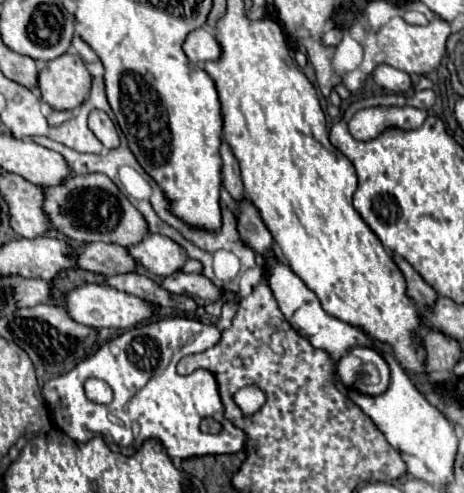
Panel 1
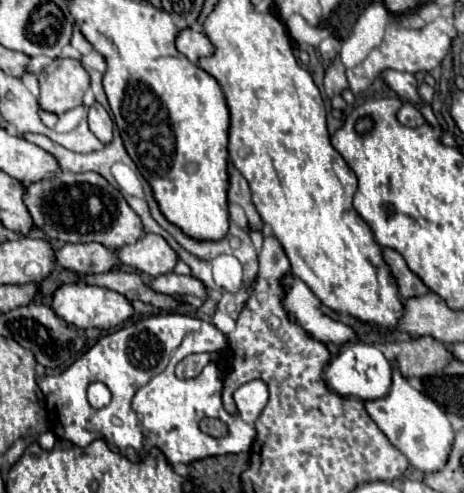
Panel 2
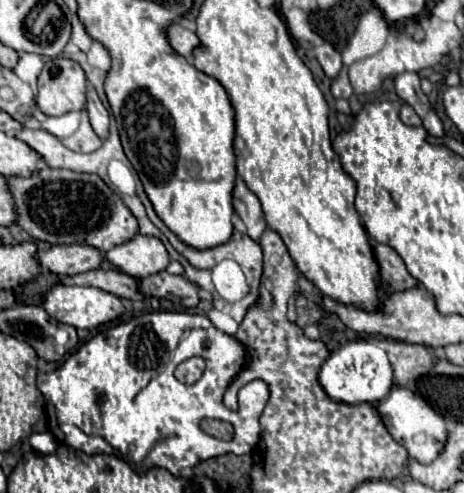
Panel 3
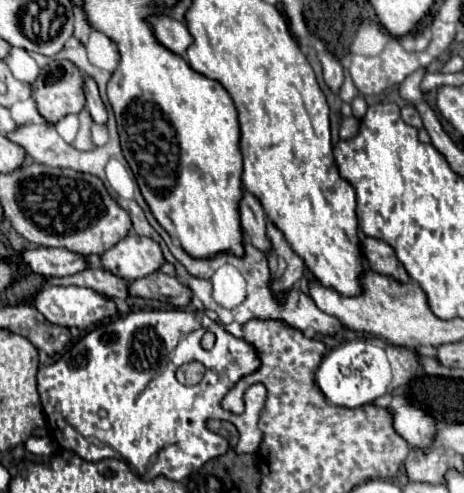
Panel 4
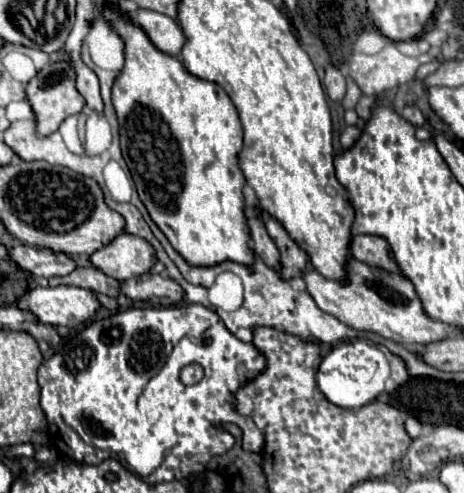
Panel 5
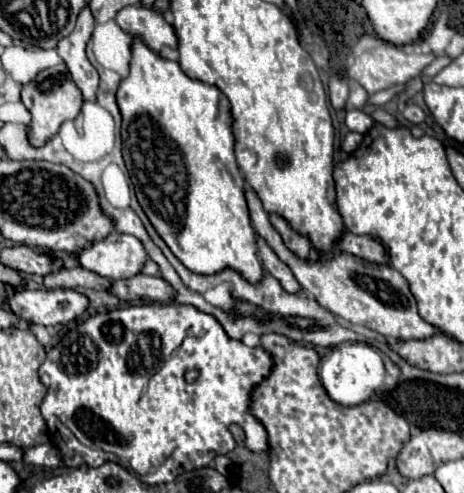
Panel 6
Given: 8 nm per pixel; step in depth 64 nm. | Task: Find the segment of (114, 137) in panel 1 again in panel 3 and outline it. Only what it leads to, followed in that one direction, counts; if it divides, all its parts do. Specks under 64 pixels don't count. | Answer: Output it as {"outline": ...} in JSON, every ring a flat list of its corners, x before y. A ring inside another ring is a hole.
{"outline":[[94,88,88,90,88,104,86,104,86,110,90,114,90,124,92,124,92,130,104,140,108,138,108,130,110,130,110,114,108,110,102,106,98,94,94,92]]}

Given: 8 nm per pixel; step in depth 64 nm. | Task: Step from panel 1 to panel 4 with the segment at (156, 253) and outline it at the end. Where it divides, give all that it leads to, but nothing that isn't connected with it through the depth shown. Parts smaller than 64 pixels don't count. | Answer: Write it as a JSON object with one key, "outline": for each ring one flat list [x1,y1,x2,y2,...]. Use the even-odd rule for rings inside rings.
{"outline":[[130,234,108,252,104,252,102,264,112,274,132,282,160,270,160,266,164,264,164,256,160,244,152,238]]}

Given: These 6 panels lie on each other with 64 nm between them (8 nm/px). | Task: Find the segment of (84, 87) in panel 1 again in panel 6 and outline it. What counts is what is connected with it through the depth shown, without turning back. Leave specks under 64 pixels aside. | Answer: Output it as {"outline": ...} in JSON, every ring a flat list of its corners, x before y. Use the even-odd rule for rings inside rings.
{"outline":[[58,64,54,68,42,70,32,82,28,82,22,88,22,102,24,106,30,110,32,114,32,122,30,122,30,142,34,146,44,144,46,140,50,140,58,128,62,126,62,122,66,120,74,120,84,104,84,98,80,96,80,90,76,88,66,64]]}

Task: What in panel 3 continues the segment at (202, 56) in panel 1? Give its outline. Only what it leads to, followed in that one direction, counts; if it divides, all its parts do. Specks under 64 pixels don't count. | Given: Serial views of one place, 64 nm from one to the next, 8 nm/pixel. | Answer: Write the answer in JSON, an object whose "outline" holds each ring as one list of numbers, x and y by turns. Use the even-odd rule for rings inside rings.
{"outline":[[176,22,176,24,172,24,172,26,168,28,168,36,170,36,172,48,174,48,178,54,182,54,184,58,188,58,188,60,192,62,192,52,200,46,200,40,198,40,196,32,186,30,186,28,182,28,182,26]]}

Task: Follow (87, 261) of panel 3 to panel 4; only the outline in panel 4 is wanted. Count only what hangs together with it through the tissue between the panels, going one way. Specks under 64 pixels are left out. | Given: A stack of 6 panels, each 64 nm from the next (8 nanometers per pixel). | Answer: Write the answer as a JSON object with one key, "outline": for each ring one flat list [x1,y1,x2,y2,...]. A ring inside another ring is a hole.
{"outline":[[36,248,22,252,24,264,46,278,50,276,70,276,88,268,86,256,70,252,66,248]]}

